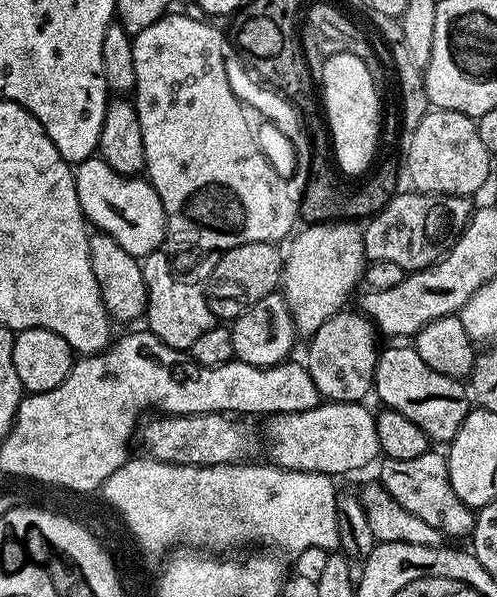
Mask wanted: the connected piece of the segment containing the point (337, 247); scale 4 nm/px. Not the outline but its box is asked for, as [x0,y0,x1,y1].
[284,223,368,338]

